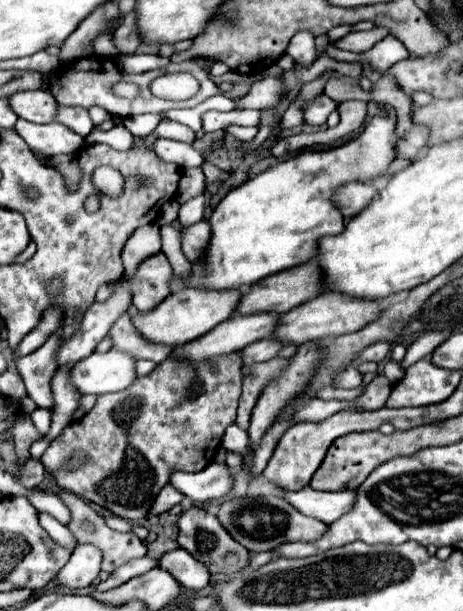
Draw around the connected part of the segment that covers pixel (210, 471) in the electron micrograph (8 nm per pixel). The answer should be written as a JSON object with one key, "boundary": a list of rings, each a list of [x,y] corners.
{"boundary":[[[209,464],[201,472],[173,472],[169,484],[193,502],[207,502],[225,496],[233,486],[233,474],[227,466]]]}

